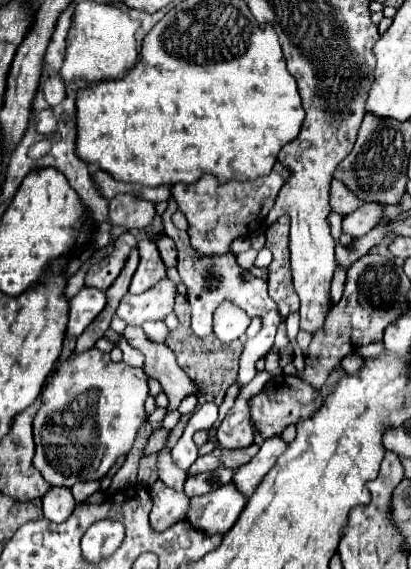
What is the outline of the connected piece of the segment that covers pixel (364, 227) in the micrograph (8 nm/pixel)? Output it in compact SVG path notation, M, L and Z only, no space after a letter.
M365 203L353 213L343 217L343 233L349 233L353 237L361 237L369 233L373 227L379 225L383 219L383 205L381 203Z

